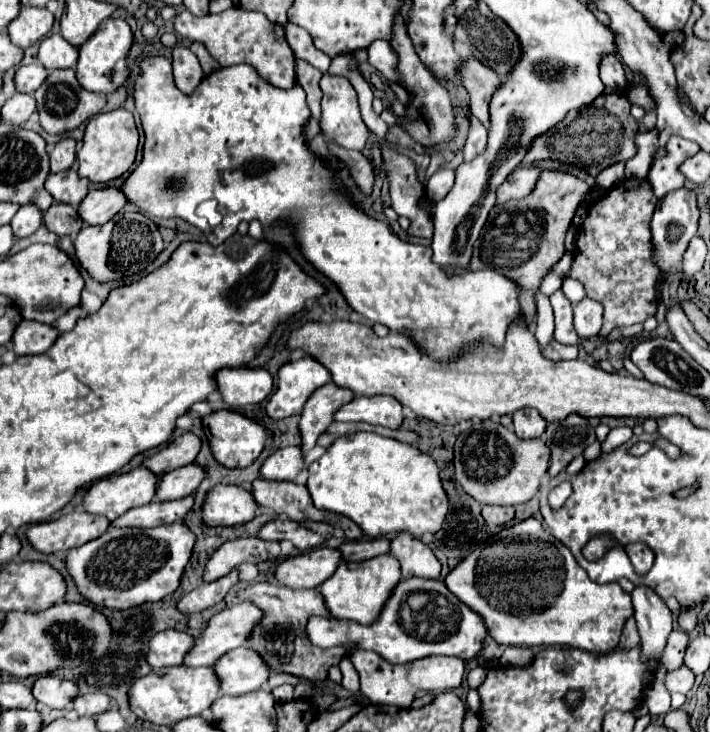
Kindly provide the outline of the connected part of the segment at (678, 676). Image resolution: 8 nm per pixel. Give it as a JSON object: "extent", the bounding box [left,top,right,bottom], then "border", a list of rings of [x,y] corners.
{"extent":[666,665,694,695],"border":[[[682,665],[678,671],[668,671],[666,685],[668,685],[668,691],[686,695],[692,689],[692,685],[694,685],[694,673],[690,673],[688,667]]]}

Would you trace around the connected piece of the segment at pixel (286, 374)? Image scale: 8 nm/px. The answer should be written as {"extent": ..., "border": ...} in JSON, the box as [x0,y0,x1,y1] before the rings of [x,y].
{"extent":[266,355,330,419],"border":[[[304,355],[294,363],[286,363],[278,369],[276,393],[266,403],[266,413],[272,419],[284,419],[302,411],[306,399],[320,385],[330,381],[330,373],[314,357]]]}

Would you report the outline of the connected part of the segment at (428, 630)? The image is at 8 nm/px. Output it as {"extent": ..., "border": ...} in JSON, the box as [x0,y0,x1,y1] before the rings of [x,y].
{"extent":[306,577,488,663],"border":[[[410,577],[402,579],[392,589],[380,617],[372,625],[360,625],[356,621],[344,621],[336,617],[312,617],[306,625],[308,639],[320,649],[332,647],[356,647],[362,651],[374,651],[388,663],[412,663],[430,655],[454,655],[460,659],[472,659],[480,653],[482,641],[488,635],[486,625],[472,609],[450,593],[440,579]]]}

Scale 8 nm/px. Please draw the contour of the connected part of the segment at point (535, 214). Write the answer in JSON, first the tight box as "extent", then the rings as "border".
{"extent":[470,171,590,329],"border":[[[542,171],[532,193],[520,201],[510,201],[506,205],[496,205],[488,215],[488,221],[474,245],[474,255],[470,269],[494,269],[514,281],[520,289],[520,307],[526,323],[534,329],[536,301],[534,295],[540,289],[544,275],[560,261],[564,255],[564,235],[572,223],[582,197],[590,187],[570,173],[562,171]]]}

